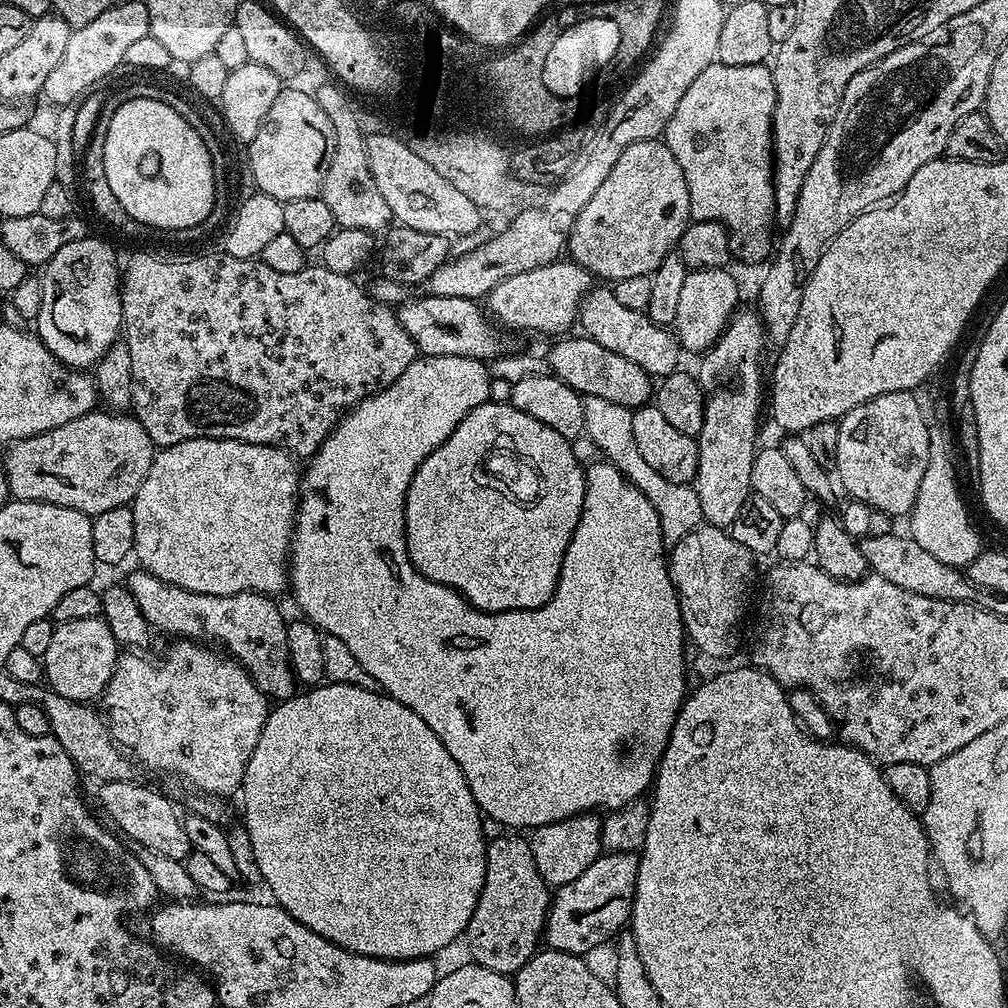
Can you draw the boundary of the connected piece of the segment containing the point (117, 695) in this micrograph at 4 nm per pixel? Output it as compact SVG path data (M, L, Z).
M177 639L169 646L160 664L144 656L147 655L121 655L104 690L103 715L112 739L130 753L135 763L137 760L145 764L150 771L181 776L185 780L183 783L197 792L228 798L235 788L237 791L243 785L250 754L254 754L258 734L262 734L262 726L266 726L270 711L269 697L258 690L250 674L236 660L204 642Z

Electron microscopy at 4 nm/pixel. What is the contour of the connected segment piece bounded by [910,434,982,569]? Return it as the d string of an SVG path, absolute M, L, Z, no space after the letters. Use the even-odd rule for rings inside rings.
M938 434L932 436L928 451L928 469L922 478L922 486L916 495L916 504L910 513L912 539L922 546L934 558L963 569L972 563L982 551L980 536L964 509L964 500L960 497L960 488L956 485L956 468L952 465L952 456L948 453L948 444Z

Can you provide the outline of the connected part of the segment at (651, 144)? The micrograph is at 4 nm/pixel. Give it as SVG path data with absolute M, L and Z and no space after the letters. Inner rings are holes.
M663 139L634 142L622 150L622 158L618 158L614 170L610 170L606 182L594 190L594 198L590 198L576 215L566 252L575 263L582 265L593 277L600 279L601 276L604 282L651 276L666 257L673 255L688 228L691 214L690 194L686 190L682 166L678 166L678 158L670 154Z

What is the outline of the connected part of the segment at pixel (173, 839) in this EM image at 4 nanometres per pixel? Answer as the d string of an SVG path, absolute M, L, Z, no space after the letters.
M106 780L99 785L100 804L104 807L105 814L133 845L166 854L166 858L186 859L193 847L190 838L186 838L181 813L176 813L175 806L162 793L155 792L144 784L135 784L134 780Z

